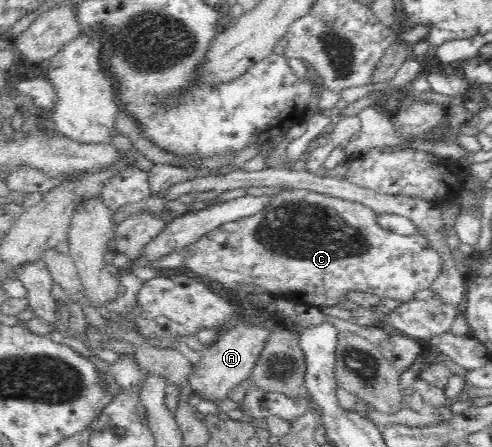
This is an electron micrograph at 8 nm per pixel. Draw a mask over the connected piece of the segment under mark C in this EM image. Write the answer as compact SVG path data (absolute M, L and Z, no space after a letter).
M292 189L271 197L268 209L244 219L225 223L187 246L184 267L199 275L219 281L229 291L239 291L241 285L263 287L271 295L282 296L290 303L341 305L349 291L373 293L381 299L398 299L401 303L415 300L415 293L431 288L444 268L443 257L421 234L401 235L377 224L379 214L368 206L315 193L309 189Z

